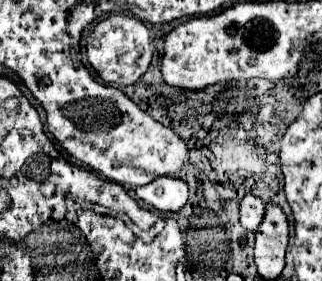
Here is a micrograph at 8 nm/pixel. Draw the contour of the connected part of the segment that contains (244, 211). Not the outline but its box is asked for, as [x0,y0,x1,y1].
[240,195,264,231]

